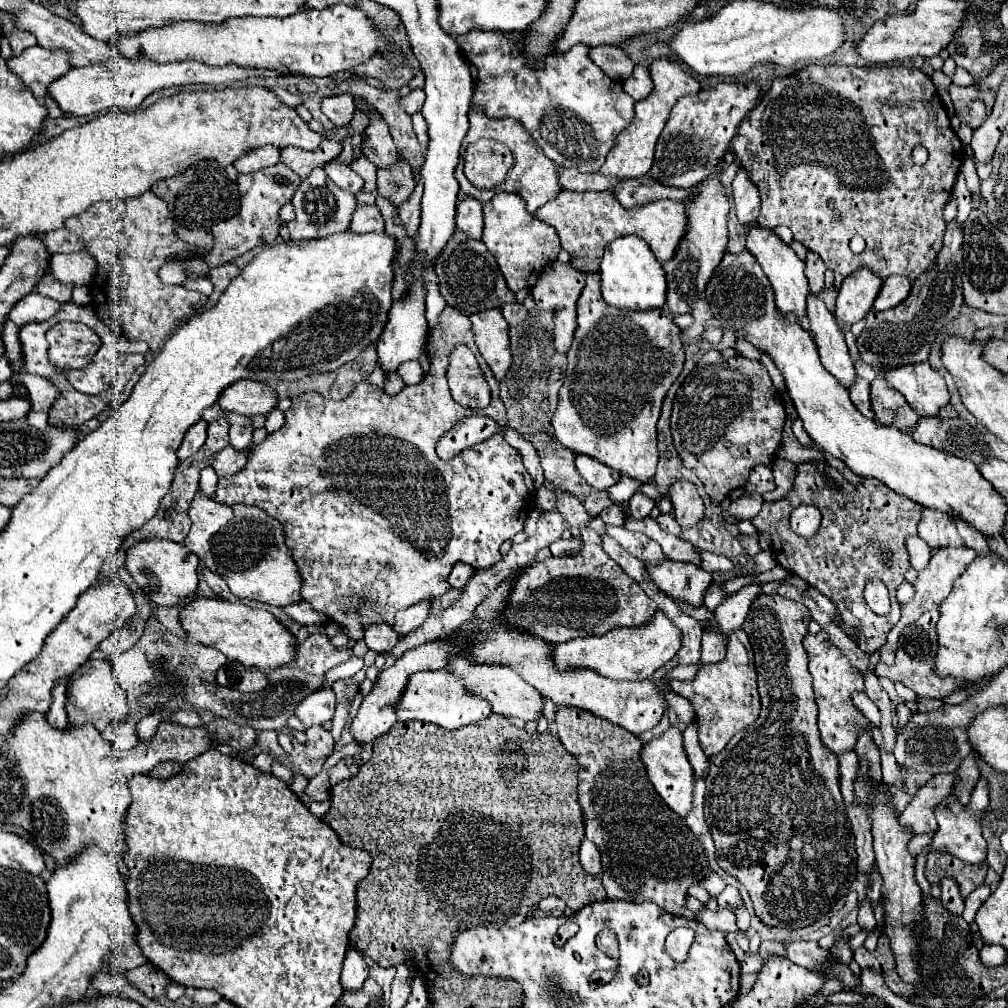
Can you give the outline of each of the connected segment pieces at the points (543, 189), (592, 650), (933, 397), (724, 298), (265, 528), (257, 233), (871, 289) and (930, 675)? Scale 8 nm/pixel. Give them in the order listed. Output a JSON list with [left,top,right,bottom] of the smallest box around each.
[[455,106,561,214],[553,610,681,680],[879,362,949,416],[703,250,1005,538],[185,494,301,606],[199,164,301,266],[833,270,881,330],[873,610,959,698]]

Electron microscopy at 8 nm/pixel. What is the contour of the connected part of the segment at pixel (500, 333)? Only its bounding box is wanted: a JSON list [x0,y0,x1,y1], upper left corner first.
[471,308,511,380]

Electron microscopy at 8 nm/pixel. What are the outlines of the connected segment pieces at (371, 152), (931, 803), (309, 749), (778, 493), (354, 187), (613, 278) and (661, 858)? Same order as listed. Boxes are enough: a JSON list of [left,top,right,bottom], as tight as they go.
[[363,110,401,168],[899,774,957,834],[305,726,335,762],[763,460,795,502],[325,160,363,194],[599,236,667,310],[555,706,711,916]]

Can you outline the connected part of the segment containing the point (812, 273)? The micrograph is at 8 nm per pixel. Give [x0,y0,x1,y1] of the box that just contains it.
[805,252,827,294]

